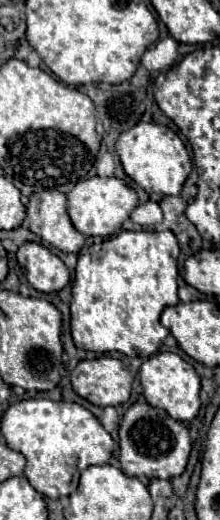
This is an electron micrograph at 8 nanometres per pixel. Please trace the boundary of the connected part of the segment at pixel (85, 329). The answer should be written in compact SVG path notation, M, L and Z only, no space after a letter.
M123 230L79 256L71 300L71 336L75 346L91 352L121 352L131 358L155 354L169 334L161 326L159 316L167 306L179 304L177 256L179 244L171 230Z

